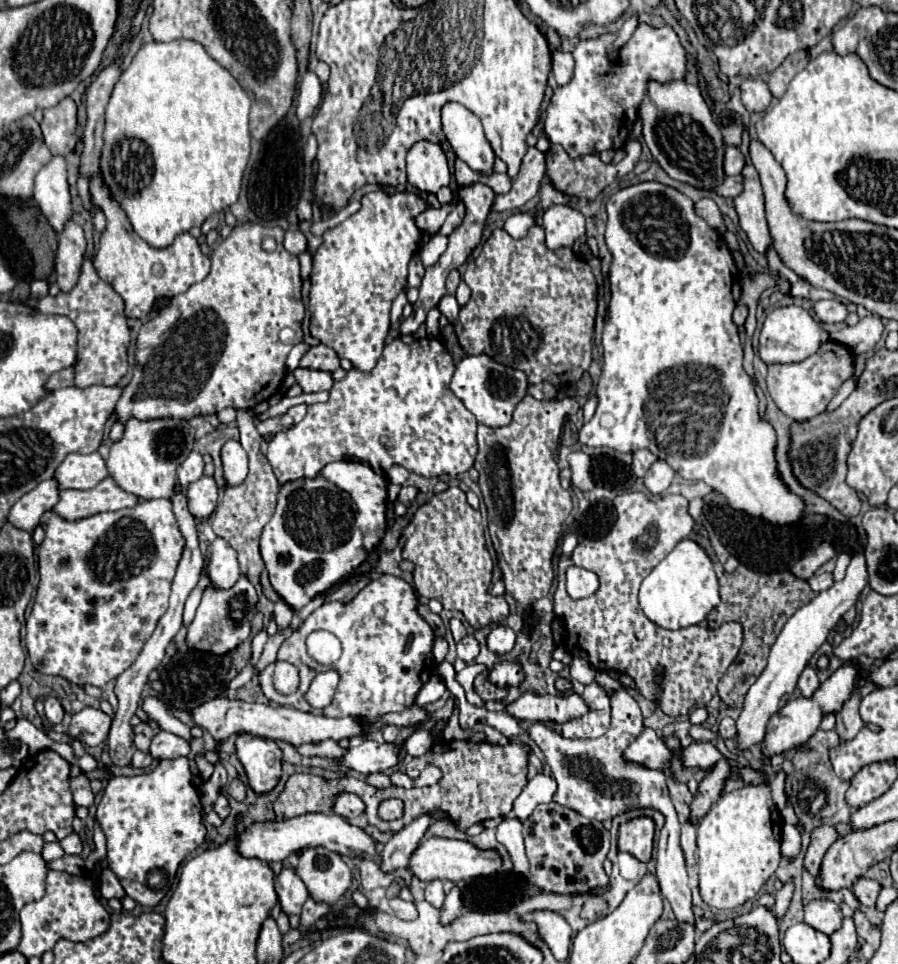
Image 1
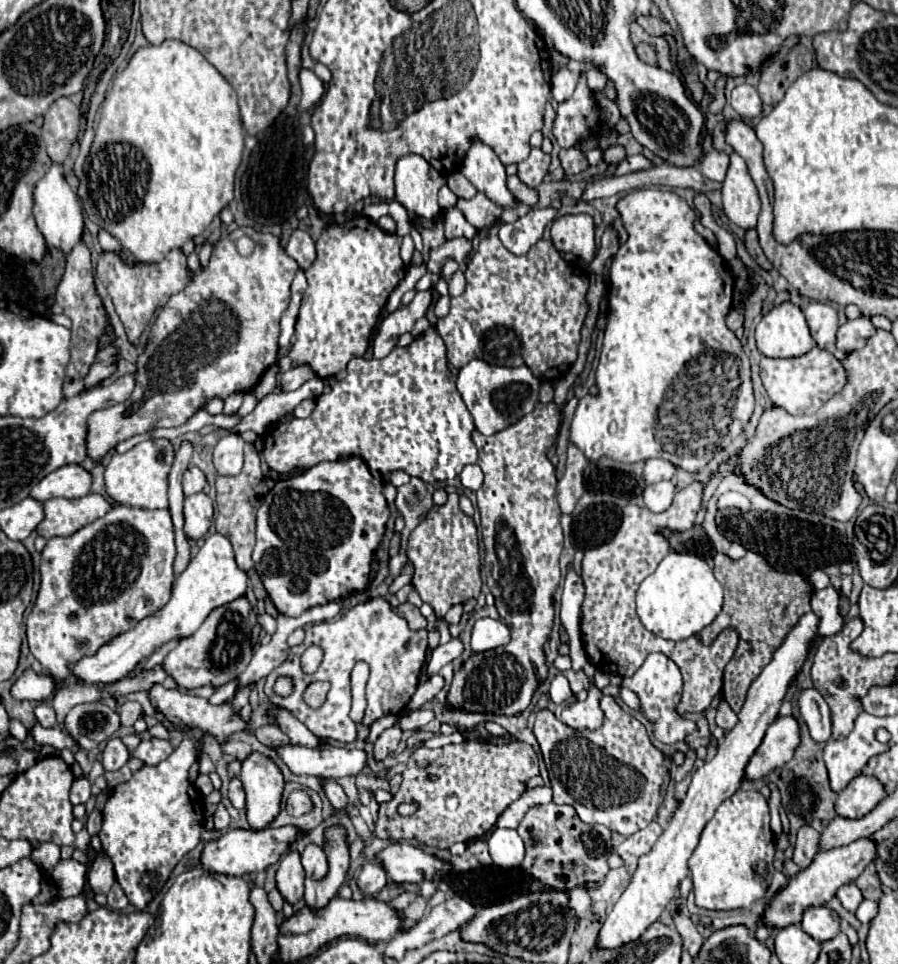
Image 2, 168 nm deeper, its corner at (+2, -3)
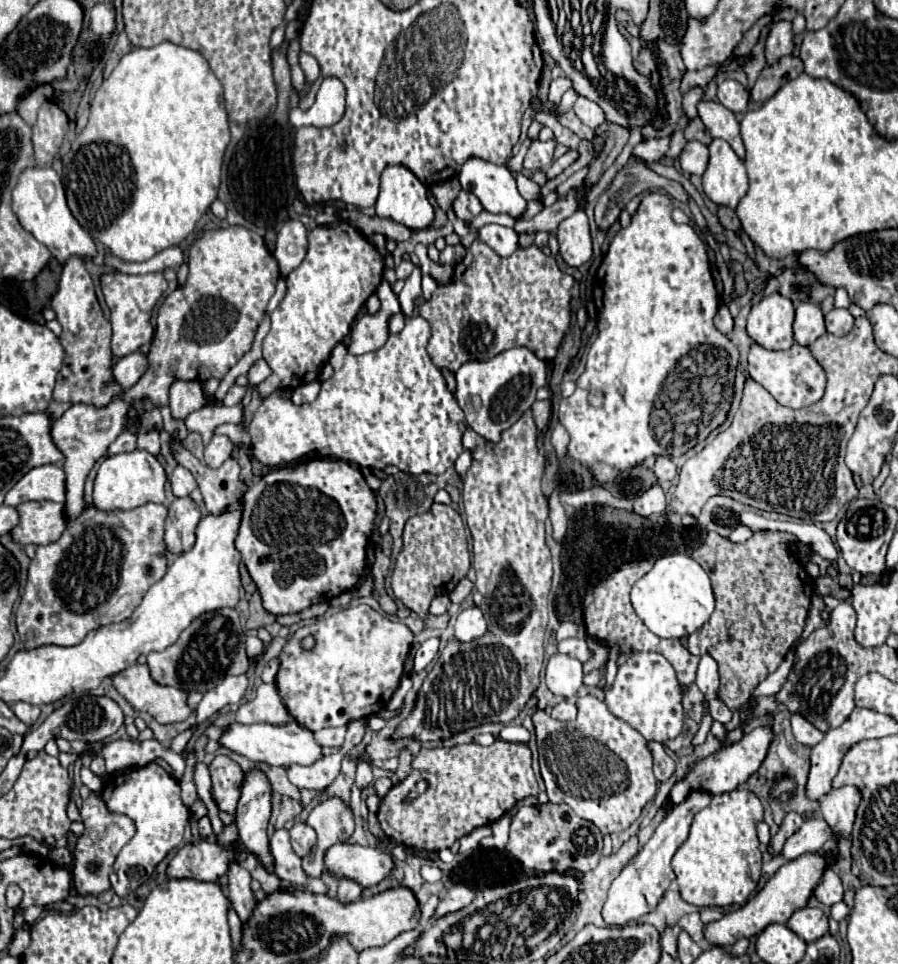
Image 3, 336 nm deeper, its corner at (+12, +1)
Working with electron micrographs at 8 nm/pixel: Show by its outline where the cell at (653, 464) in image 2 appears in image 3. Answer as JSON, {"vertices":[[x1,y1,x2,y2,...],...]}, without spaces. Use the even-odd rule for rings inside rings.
{"vertices":[[658,457,654,463,654,475,656,475,658,483,670,481,676,475,676,465,672,463,670,457]]}

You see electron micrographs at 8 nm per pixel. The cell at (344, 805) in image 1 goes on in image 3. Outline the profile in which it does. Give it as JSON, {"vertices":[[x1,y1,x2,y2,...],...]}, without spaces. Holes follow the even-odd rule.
{"vertices":[[332,753,332,755,326,755,324,759,308,765,308,767,302,767,302,765,292,765,288,769,288,779,300,787,300,789,316,789,316,791,322,791,326,789,334,779,336,775,340,773,340,761,342,761,342,753]]}

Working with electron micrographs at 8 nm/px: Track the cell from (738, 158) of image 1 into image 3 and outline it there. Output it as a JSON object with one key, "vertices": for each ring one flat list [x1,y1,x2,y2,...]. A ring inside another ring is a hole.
{"vertices":[[688,141,688,145,682,149,680,165,682,171,690,175,704,175,708,167,708,147,700,141]]}

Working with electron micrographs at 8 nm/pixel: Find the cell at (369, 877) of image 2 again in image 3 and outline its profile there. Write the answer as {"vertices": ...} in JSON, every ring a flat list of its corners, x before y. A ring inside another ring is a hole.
{"vertices":[[342,877,342,879,340,879,340,885,338,885,338,901,342,901,342,903,352,903,352,901,356,901,356,899,362,895,362,889,364,889,364,887,362,887,360,883]]}

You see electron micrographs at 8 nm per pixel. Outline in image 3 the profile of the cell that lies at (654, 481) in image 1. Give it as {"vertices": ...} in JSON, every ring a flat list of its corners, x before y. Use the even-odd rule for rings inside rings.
{"vertices":[[654,483,648,491,644,491,640,497,634,501,634,511,642,517,650,517,656,513,662,513,666,509,666,497,664,491,658,483]]}

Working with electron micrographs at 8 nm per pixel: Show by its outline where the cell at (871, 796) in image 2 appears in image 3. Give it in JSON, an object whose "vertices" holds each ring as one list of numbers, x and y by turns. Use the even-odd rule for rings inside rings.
{"vertices":[[844,785,832,789,820,799,822,817,830,825,830,829,838,833,838,837,850,835,860,799,862,799,862,791,856,785]]}

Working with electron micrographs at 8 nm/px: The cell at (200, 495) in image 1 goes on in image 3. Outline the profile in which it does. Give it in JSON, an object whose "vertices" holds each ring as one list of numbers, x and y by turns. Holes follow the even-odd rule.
{"vertices":[[180,497,174,499,170,509,168,509,168,519,166,519,166,535,164,543,166,549,172,553,184,553,188,547,192,547,196,535,196,525,202,519,200,507,190,499,190,497]]}

